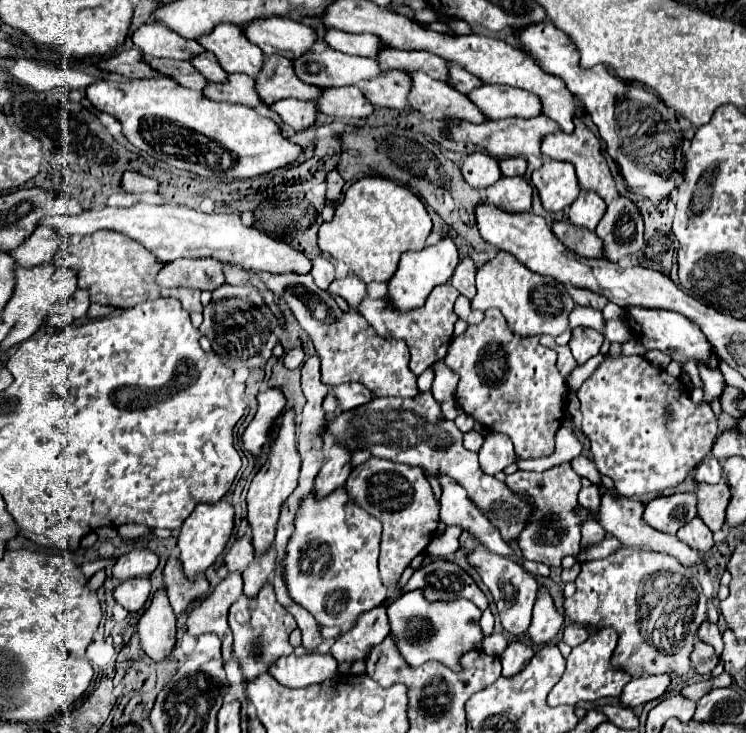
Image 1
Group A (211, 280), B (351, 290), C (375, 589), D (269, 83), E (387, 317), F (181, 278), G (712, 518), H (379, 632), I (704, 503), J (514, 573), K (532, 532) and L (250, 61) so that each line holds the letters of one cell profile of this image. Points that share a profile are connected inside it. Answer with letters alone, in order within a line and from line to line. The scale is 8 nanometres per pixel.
A F
B
C
D
E
G I
H
J
K
L

